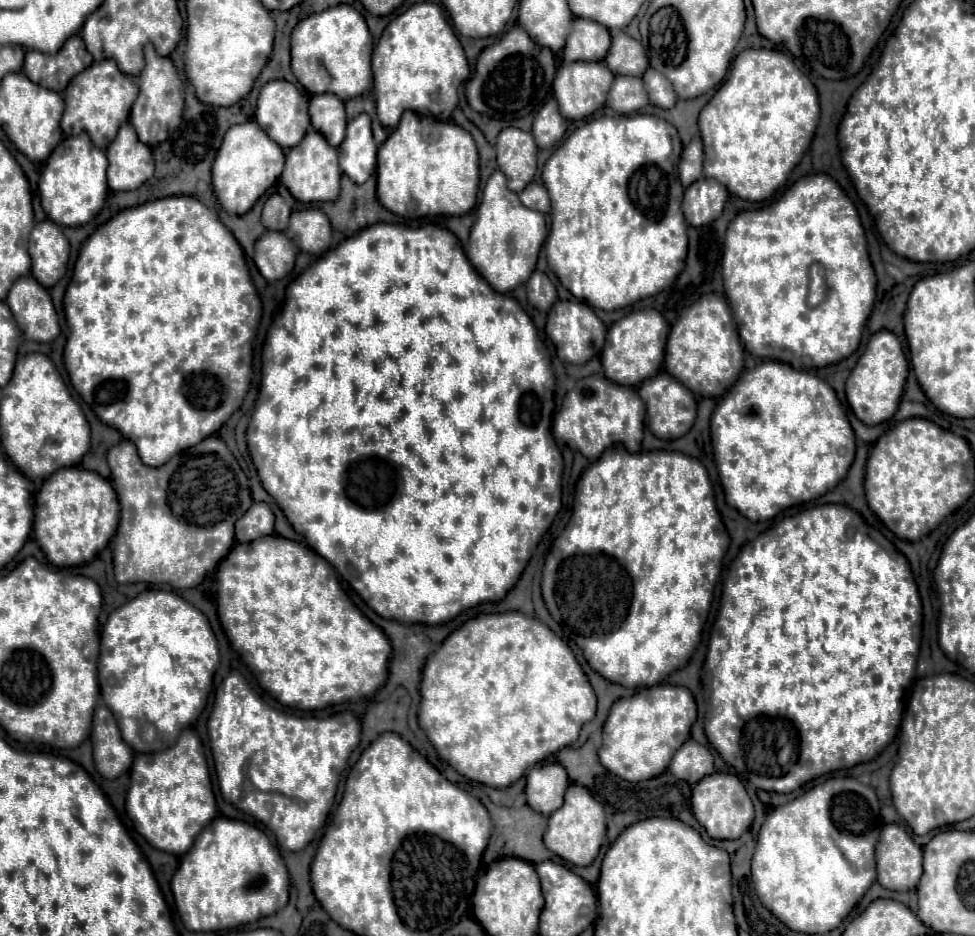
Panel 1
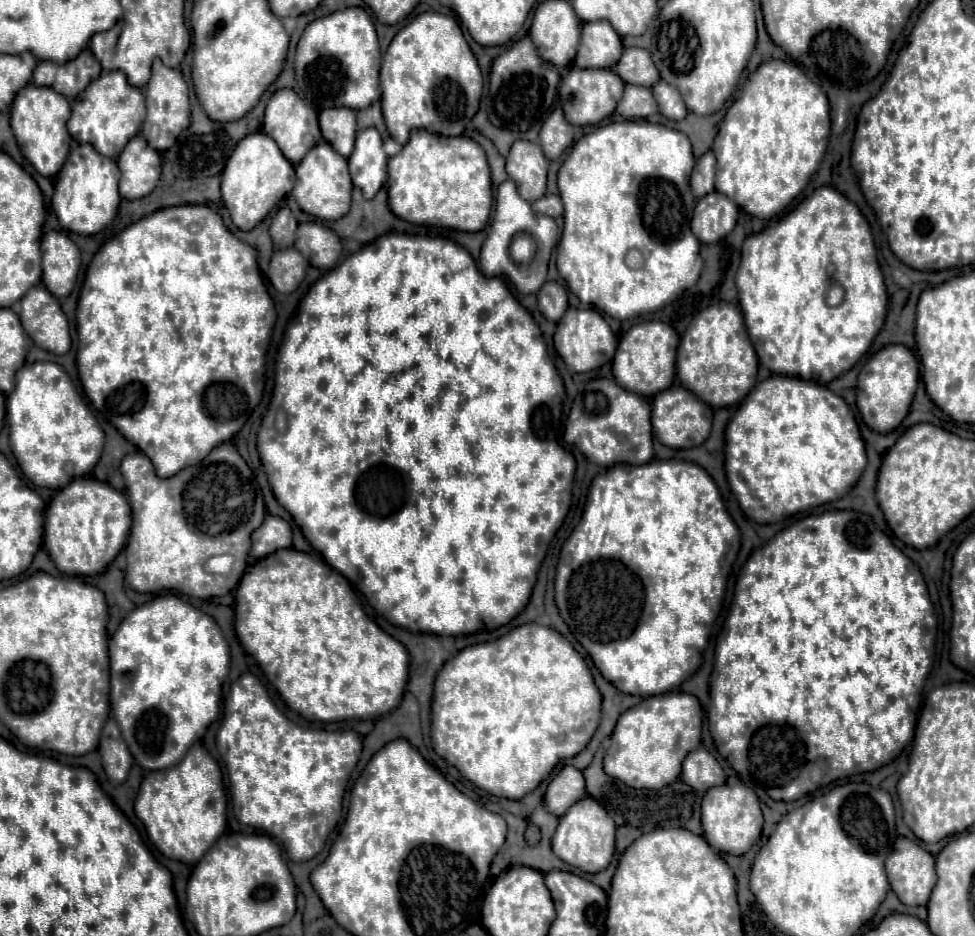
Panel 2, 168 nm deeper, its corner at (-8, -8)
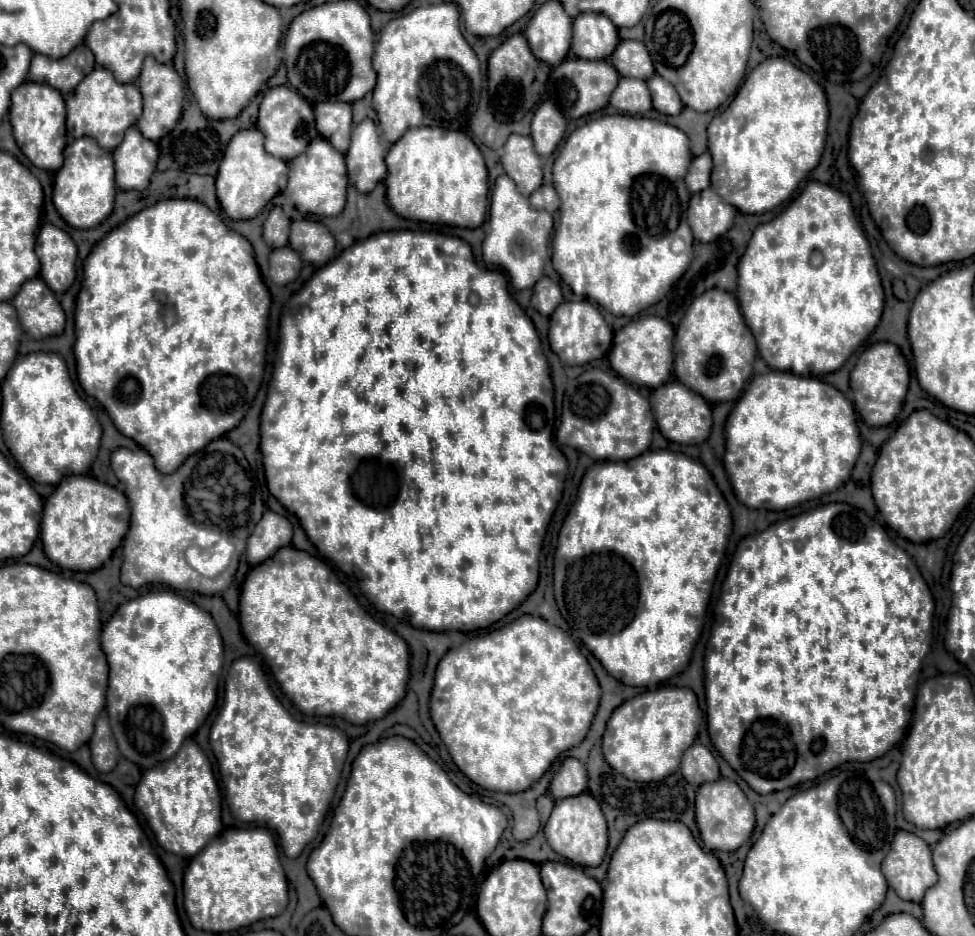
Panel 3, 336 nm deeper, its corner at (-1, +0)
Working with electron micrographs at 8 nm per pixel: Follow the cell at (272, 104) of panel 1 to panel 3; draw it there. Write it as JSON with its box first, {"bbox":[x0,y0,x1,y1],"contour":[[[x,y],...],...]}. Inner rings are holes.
{"bbox":[256,85,318,161],"contour":[[[280,85],[270,89],[262,103],[260,103],[260,117],[258,117],[258,125],[256,125],[262,133],[264,133],[264,147],[270,155],[284,159],[284,161],[292,161],[296,155],[300,155],[306,145],[314,139],[318,139],[318,131],[314,125],[314,111],[312,105],[294,89]]]}

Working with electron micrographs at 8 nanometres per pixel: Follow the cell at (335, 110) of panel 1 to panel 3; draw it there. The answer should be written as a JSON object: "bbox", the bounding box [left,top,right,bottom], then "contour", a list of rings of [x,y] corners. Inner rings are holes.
{"bbox":[316,103,352,153],"contour":[[[344,103],[316,105],[316,129],[324,139],[328,139],[340,153],[348,151],[350,131],[352,131],[352,107]]]}

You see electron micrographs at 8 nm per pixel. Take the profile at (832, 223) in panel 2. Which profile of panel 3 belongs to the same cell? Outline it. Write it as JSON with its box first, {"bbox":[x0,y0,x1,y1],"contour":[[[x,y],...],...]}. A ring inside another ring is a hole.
{"bbox":[738,181,884,377],"contour":[[[810,181],[804,187],[804,191],[790,203],[790,207],[786,211],[782,211],[770,223],[758,225],[754,235],[752,235],[752,239],[750,239],[750,243],[748,243],[748,247],[746,247],[746,253],[742,255],[742,259],[738,263],[738,301],[740,301],[740,309],[744,313],[746,325],[750,327],[750,331],[752,331],[752,335],[756,339],[760,357],[772,369],[790,371],[790,373],[796,373],[796,375],[814,375],[814,377],[838,371],[844,365],[844,361],[876,329],[876,325],[878,325],[878,321],[882,317],[882,311],[884,311],[884,289],[882,289],[882,283],[880,283],[880,277],[878,277],[878,271],[876,271],[876,263],[874,263],[868,239],[866,239],[862,227],[858,225],[858,221],[854,217],[852,203],[850,203],[848,195],[844,195],[842,191],[838,191],[838,189],[830,187],[830,185],[824,185],[824,183],[818,183],[818,181]]]}

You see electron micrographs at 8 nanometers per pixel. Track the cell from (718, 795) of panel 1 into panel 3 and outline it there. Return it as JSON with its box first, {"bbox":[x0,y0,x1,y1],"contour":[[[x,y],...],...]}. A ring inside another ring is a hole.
{"bbox":[696,779,756,851],"contour":[[[718,779],[714,783],[704,783],[698,793],[696,793],[696,823],[700,829],[702,843],[708,849],[714,851],[736,851],[740,845],[744,845],[756,825],[754,817],[754,807],[746,799],[744,791],[728,781],[728,779]]]}

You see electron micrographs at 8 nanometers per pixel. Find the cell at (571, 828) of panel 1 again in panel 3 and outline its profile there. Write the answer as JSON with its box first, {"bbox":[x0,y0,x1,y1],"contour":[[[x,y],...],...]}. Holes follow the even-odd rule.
{"bbox":[544,793,608,867],"contour":[[[582,793],[580,797],[566,797],[564,801],[556,801],[550,819],[544,827],[544,835],[548,845],[562,857],[582,865],[582,867],[598,867],[606,855],[608,847],[608,829],[604,813],[598,801],[590,793]]]}

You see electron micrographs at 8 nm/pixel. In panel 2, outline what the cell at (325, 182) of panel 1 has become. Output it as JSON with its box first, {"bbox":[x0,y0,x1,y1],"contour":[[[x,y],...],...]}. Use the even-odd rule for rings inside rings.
{"bbox":[291,141,353,221],"contour":[[[321,141],[295,167],[295,187],[291,195],[295,197],[295,201],[305,213],[311,213],[325,221],[337,221],[349,211],[351,189],[353,189],[353,183],[347,171],[347,159],[339,157],[339,153],[335,153],[335,149],[327,145],[327,141]]]}

